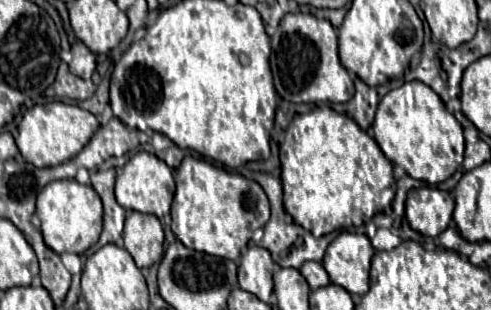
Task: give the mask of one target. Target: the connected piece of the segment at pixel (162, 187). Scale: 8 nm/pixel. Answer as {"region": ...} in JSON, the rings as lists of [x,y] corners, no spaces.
{"region":[[[139,151],[133,155],[127,165],[119,171],[117,183],[115,183],[115,197],[121,207],[133,209],[139,213],[151,213],[157,217],[163,217],[170,213],[171,204],[175,193],[175,181],[173,181],[173,169],[167,167],[163,159],[159,159],[153,153]]]}

